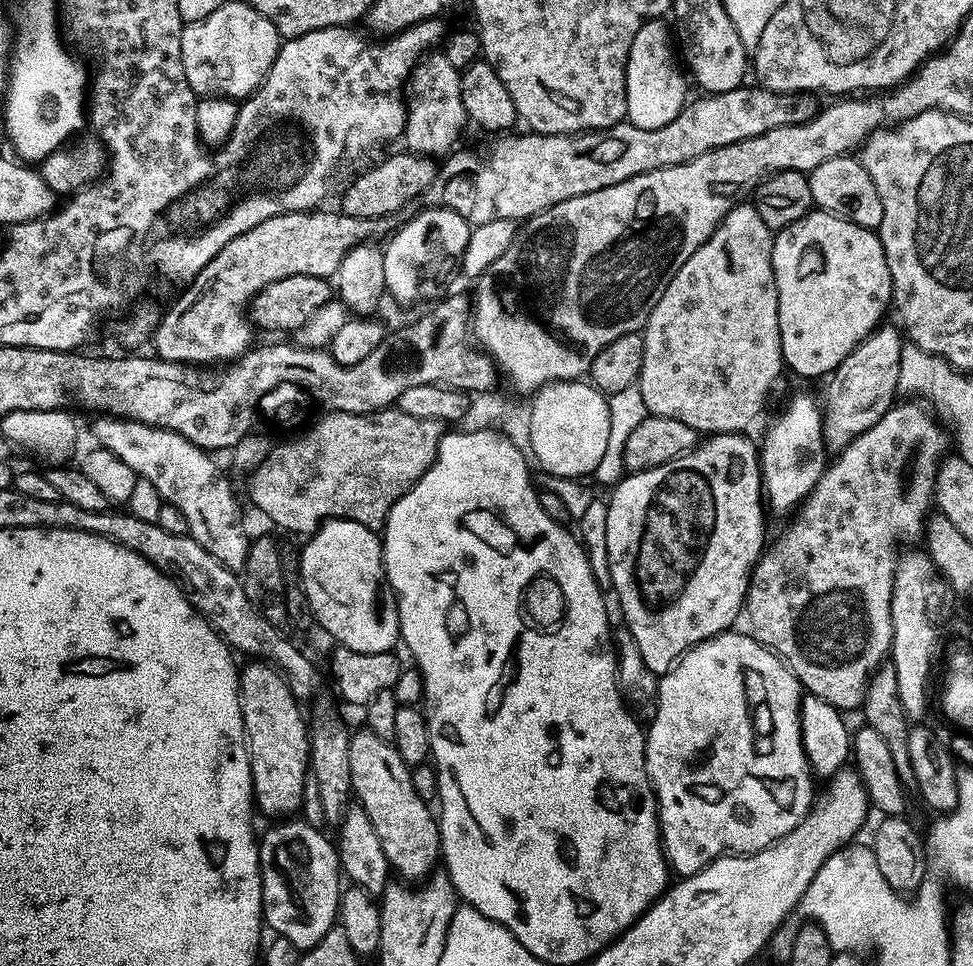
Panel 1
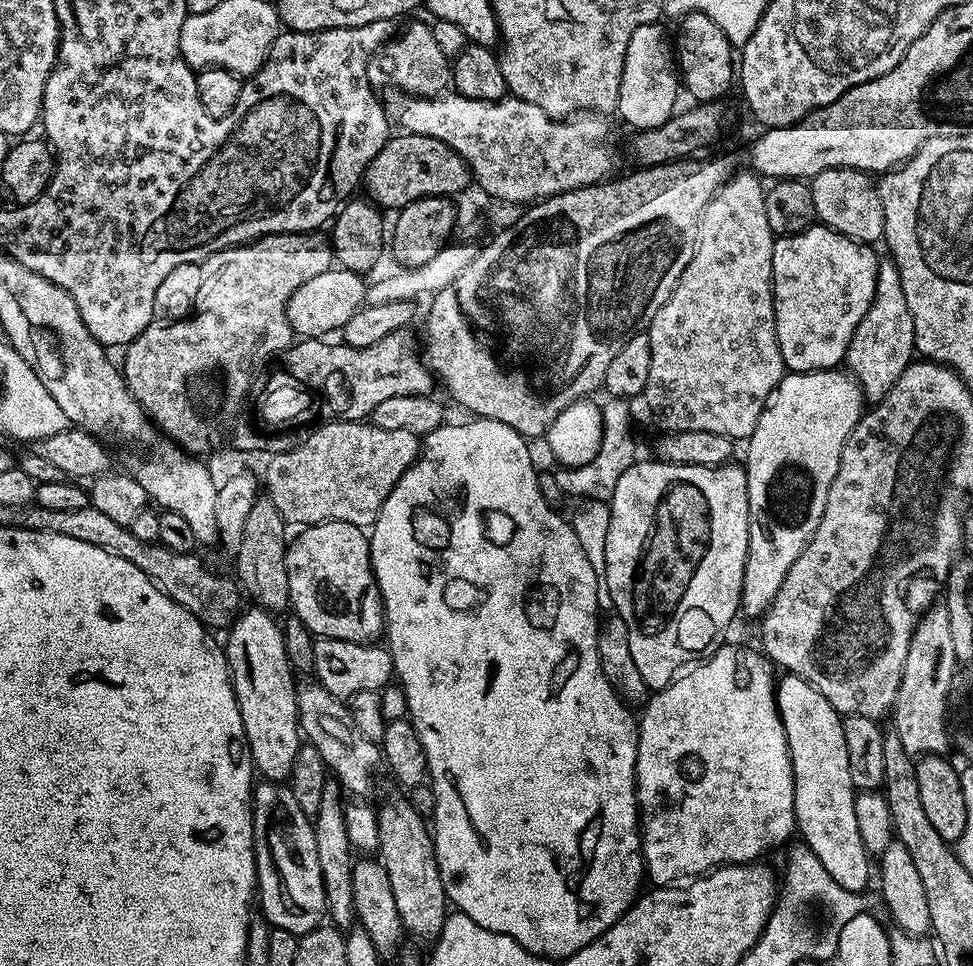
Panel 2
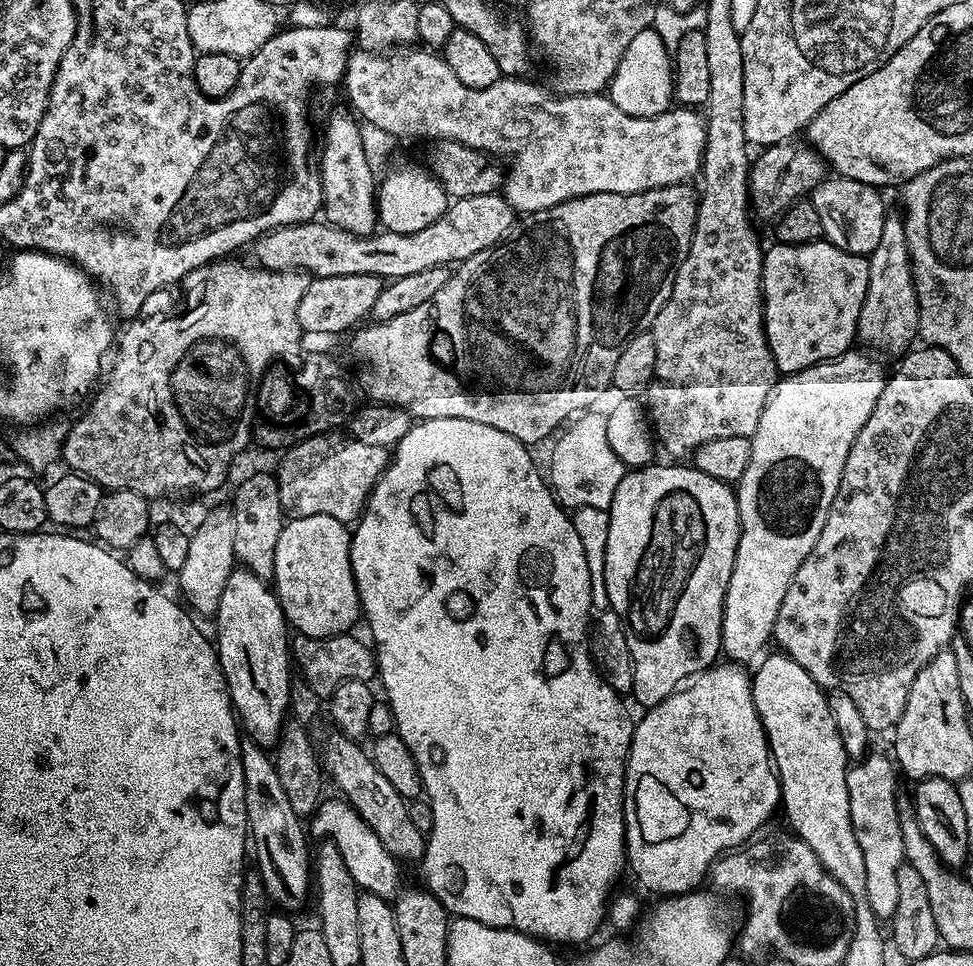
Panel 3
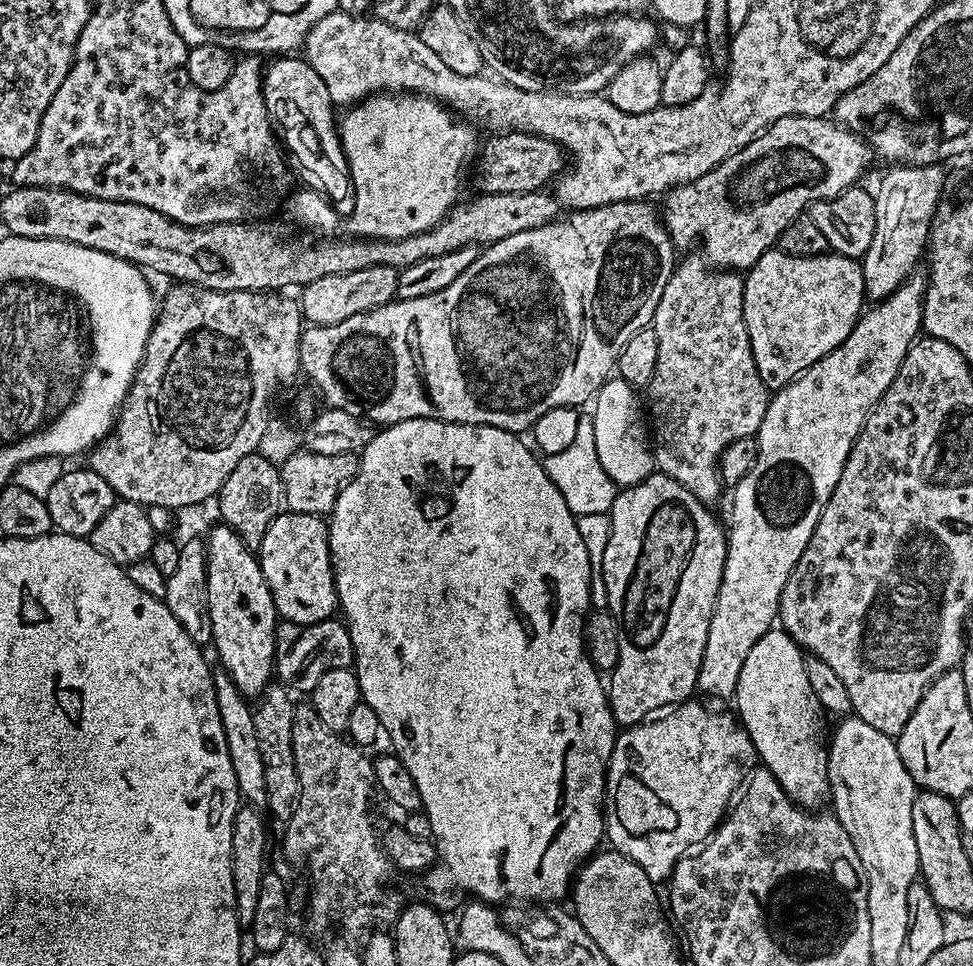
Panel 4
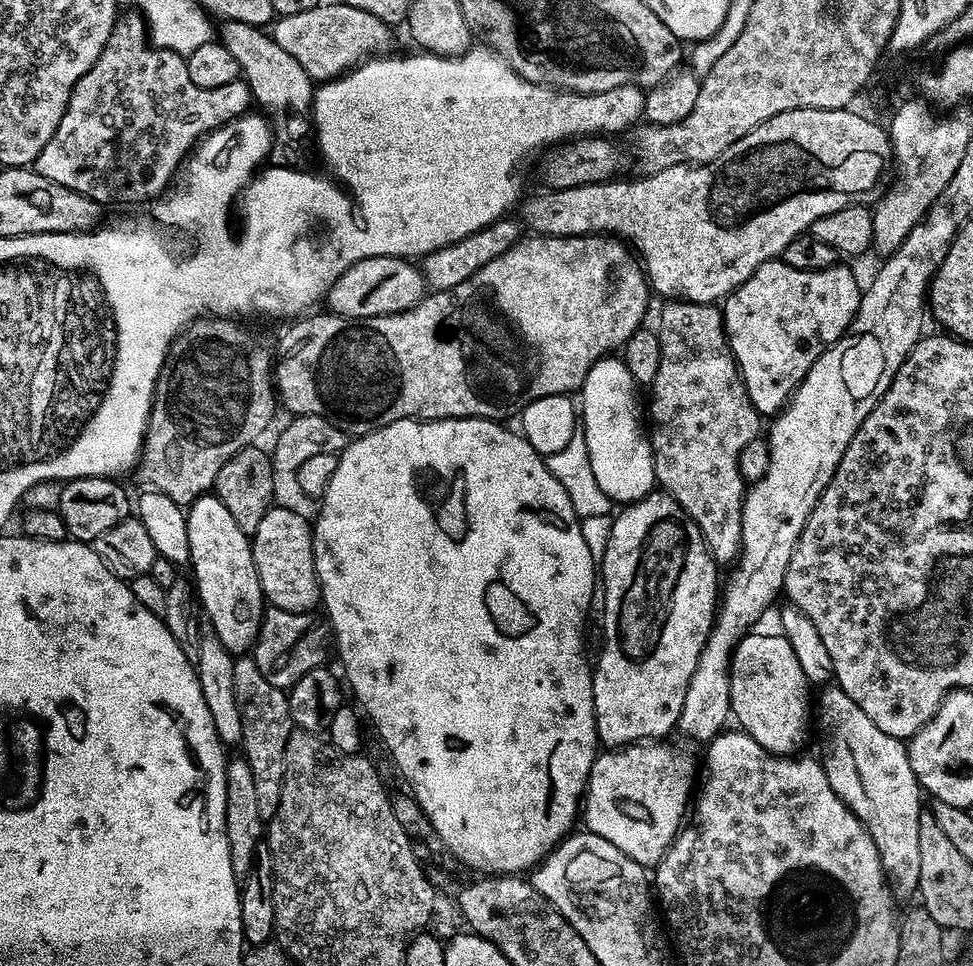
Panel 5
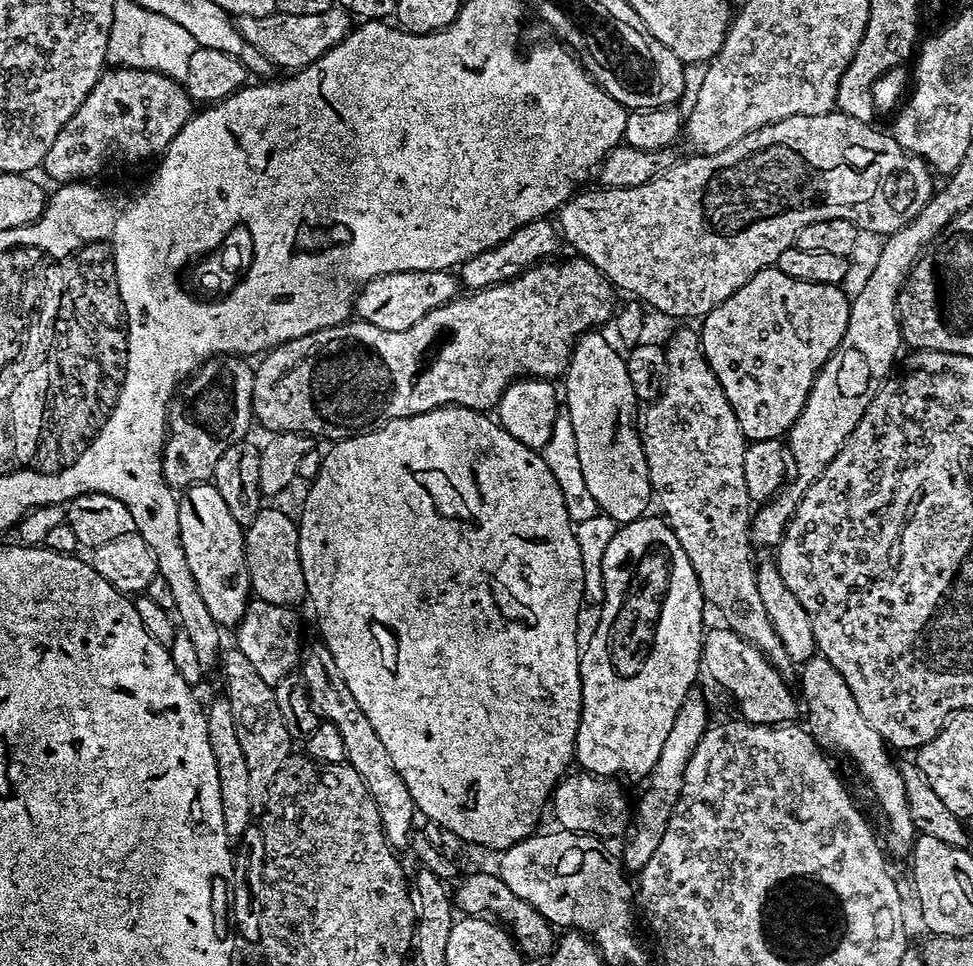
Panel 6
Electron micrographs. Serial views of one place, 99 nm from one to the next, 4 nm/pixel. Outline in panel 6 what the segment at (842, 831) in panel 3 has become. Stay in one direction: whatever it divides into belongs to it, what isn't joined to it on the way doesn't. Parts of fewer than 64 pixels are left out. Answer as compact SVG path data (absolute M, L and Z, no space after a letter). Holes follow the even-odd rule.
M721 626L707 633L702 649L702 664L726 691L734 694L740 706L739 715L752 724L782 724L792 722L796 717L798 696L788 689L785 677L777 670L763 652L749 644L727 626Z

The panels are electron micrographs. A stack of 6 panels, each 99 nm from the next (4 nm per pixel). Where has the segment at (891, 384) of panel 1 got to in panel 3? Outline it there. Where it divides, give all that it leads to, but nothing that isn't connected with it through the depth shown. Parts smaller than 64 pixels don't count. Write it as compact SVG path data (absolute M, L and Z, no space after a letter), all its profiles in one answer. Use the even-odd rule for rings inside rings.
M885 215L882 239L878 241L878 246L874 246L867 262L866 298L862 302L856 327L859 343L864 343L861 345L865 349L876 354L885 352L895 358L903 357L913 347L920 331L920 311L916 301L916 287L912 281L912 259L908 257L904 221L899 215Z

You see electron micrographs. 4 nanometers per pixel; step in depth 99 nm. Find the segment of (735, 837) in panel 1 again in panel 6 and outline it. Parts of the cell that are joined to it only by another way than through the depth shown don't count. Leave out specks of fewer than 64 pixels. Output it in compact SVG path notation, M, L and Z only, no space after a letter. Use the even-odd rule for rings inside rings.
M579 774L565 775L550 797L550 808L556 811L556 820L561 829L570 832L588 833L591 836L609 838L616 836L630 824L630 802L624 797L617 781L603 776Z

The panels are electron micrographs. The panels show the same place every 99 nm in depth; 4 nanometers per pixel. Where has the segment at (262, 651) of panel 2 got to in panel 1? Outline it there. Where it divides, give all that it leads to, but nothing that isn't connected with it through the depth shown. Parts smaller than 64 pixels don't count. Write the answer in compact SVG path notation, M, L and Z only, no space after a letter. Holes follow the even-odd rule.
M248 662L239 669L240 709L244 715L244 735L248 742L248 758L252 762L252 794L254 804L272 818L288 818L301 811L304 803L304 782L309 779L308 741L310 728L306 716L300 713L301 705L290 690L287 679L271 664Z

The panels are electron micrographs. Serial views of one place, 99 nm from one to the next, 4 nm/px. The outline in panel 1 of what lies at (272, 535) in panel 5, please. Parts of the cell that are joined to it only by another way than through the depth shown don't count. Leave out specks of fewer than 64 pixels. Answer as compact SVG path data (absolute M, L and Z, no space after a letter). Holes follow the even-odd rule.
M326 520L307 537L300 552L298 583L304 591L312 619L324 632L329 632L341 648L358 650L358 654L391 652L400 640L400 619L396 609L396 596L384 575L384 546L373 529L353 520Z

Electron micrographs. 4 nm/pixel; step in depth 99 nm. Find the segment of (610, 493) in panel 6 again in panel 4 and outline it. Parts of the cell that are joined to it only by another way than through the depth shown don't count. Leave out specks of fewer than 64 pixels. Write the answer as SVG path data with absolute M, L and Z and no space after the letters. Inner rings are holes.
M619 376L611 377L594 397L595 445L602 468L619 487L632 487L655 471L655 453L648 418L637 389Z

